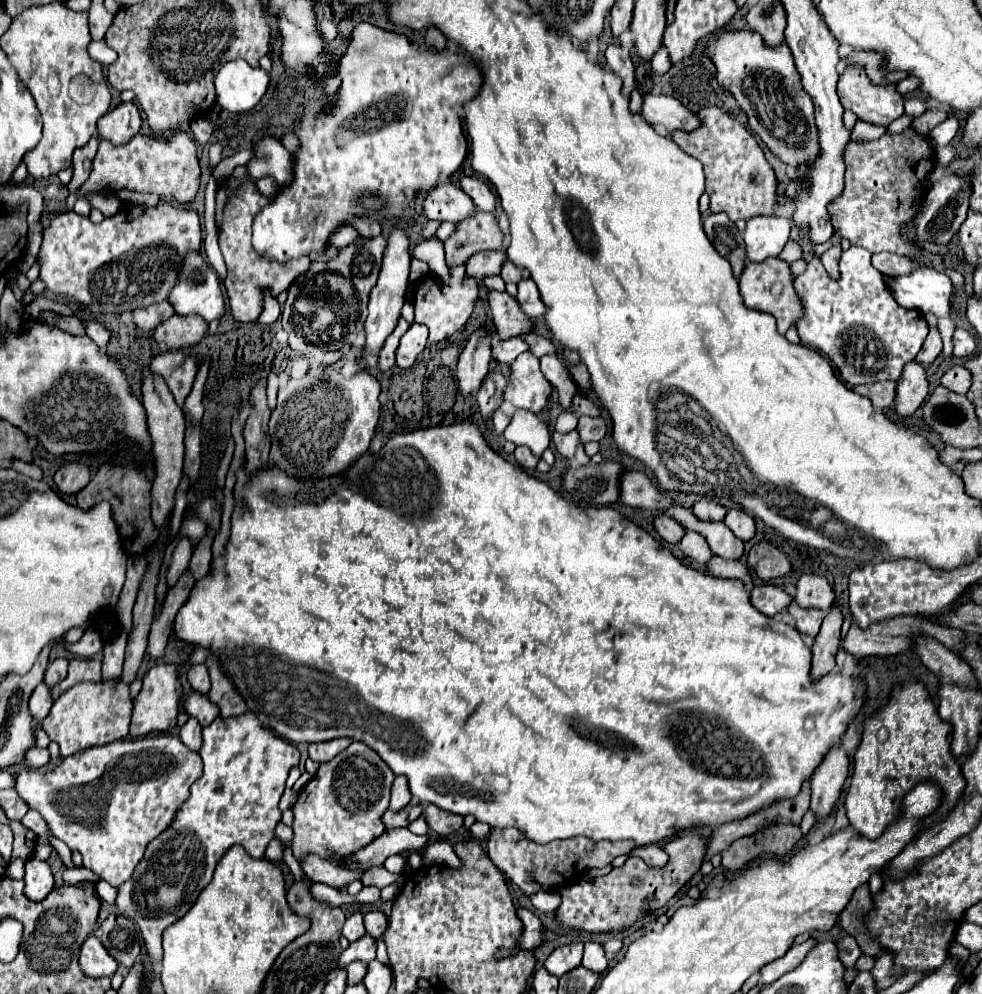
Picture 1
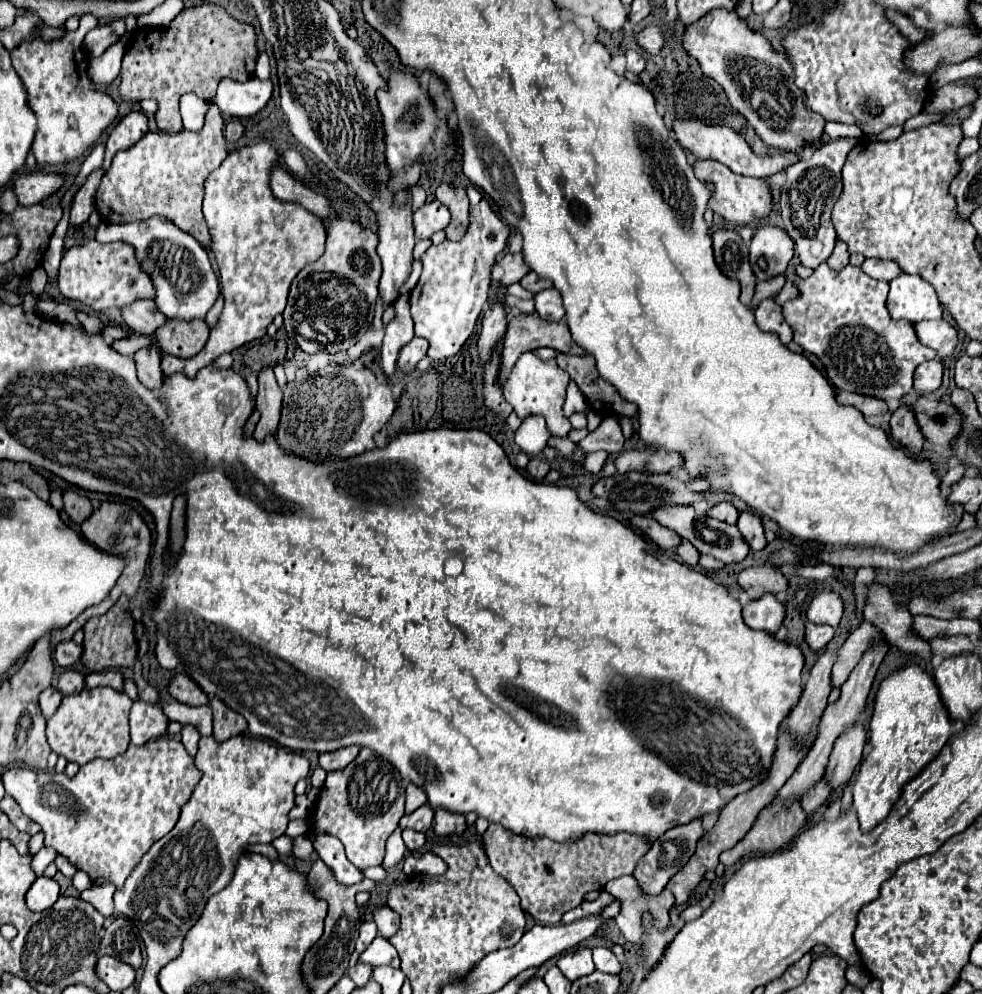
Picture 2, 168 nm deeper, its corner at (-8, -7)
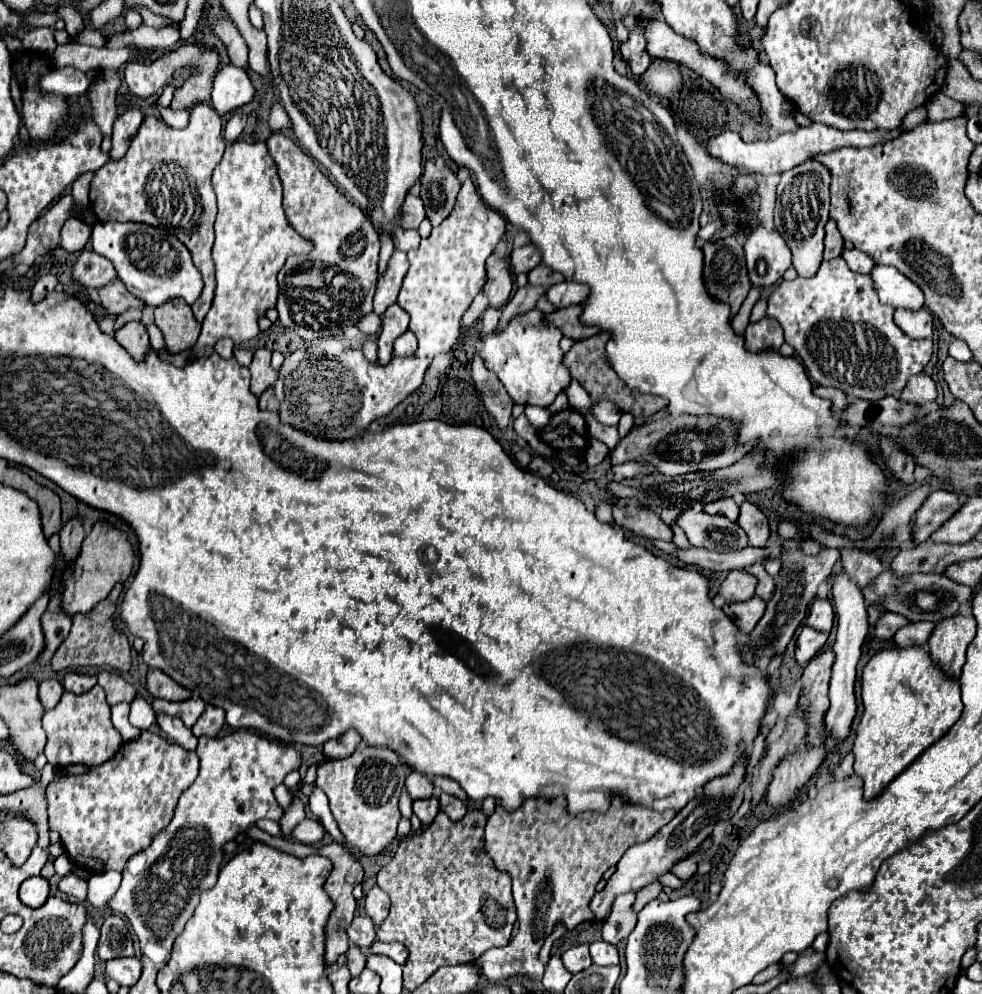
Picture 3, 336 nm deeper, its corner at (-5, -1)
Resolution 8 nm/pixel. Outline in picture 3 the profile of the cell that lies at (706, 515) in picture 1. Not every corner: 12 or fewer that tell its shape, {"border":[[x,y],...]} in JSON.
{"border":[[723,498],[705,504],[707,514],[721,516],[735,522],[739,506],[733,498]]}

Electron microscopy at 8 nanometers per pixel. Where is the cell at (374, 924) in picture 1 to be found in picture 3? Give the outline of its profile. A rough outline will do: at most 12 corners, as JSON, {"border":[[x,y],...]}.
{"border":[[373,886],[365,896],[365,912],[375,924],[389,914],[389,896]]}

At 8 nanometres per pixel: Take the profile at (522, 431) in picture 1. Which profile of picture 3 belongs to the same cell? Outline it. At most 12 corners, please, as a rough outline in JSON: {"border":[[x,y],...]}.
{"border":[[529,406],[525,416],[535,428],[549,422],[549,408]]}

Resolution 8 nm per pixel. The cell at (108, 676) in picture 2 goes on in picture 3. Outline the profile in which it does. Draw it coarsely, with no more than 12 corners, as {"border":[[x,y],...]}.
{"border":[[101,672],[109,706],[133,702],[135,688],[115,672]]}

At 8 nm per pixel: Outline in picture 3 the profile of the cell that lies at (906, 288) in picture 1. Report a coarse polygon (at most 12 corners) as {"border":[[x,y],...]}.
{"border":[[897,268],[869,276],[883,304],[923,308],[921,288]]}

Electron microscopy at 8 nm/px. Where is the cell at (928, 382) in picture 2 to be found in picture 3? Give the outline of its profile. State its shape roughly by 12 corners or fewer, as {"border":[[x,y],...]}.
{"border":[[927,374],[911,376],[899,396],[917,406],[937,398]]}

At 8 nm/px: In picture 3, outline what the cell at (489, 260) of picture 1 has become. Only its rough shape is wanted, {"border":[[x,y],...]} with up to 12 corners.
{"border":[[527,244],[511,252],[515,274],[529,272],[541,264],[537,246]]}

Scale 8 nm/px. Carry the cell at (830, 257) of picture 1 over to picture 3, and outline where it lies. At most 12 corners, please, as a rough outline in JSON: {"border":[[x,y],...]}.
{"border":[[835,220],[825,226],[825,260],[837,258],[843,238]]}

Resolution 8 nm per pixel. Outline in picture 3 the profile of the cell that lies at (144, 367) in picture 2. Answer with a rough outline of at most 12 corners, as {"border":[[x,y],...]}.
{"border":[[141,322],[115,330],[117,340],[135,360],[151,348]]}

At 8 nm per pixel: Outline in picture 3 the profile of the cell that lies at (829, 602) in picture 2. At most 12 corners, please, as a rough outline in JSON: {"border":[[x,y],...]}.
{"border":[[815,600],[807,626],[829,632],[833,606],[829,600]]}

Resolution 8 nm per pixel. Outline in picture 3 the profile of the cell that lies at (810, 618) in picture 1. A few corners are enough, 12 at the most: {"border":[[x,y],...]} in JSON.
{"border":[[803,626],[795,660],[807,664],[827,642],[827,632]]}

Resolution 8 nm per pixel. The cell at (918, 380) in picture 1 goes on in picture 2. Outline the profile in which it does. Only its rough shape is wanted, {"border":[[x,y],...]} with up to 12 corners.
{"border":[[904,404],[892,412],[892,438],[918,456],[924,436]]}

